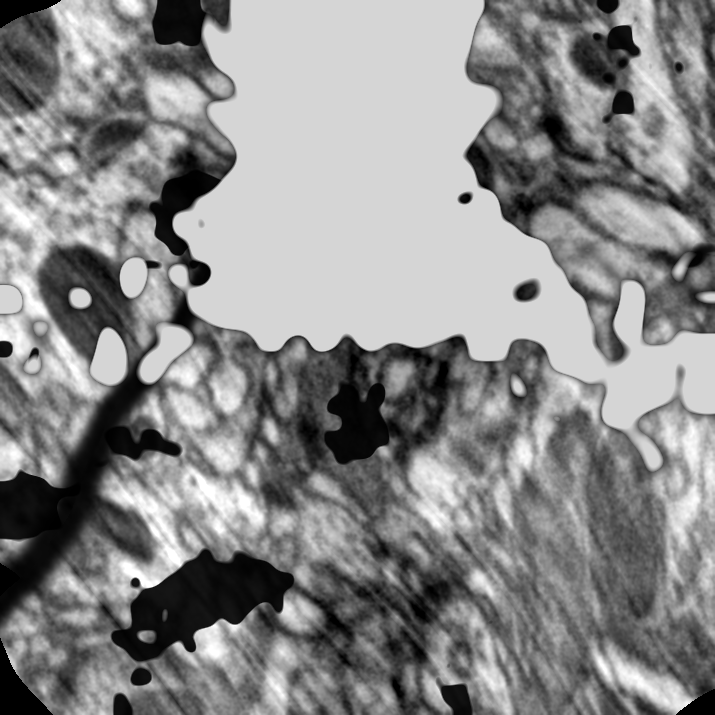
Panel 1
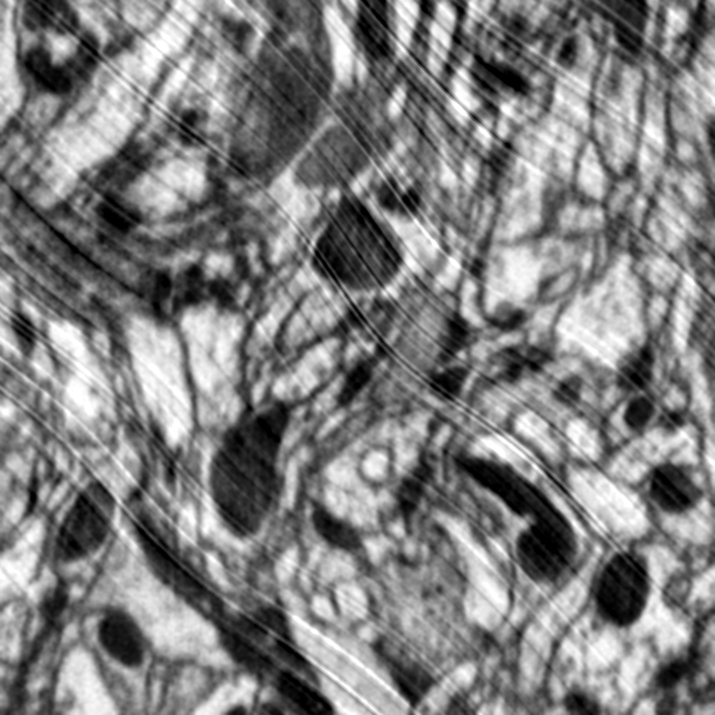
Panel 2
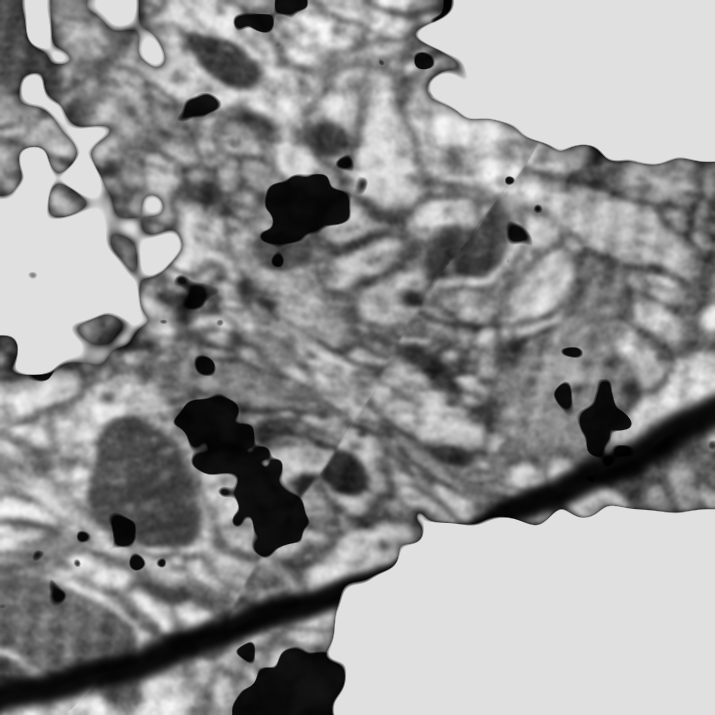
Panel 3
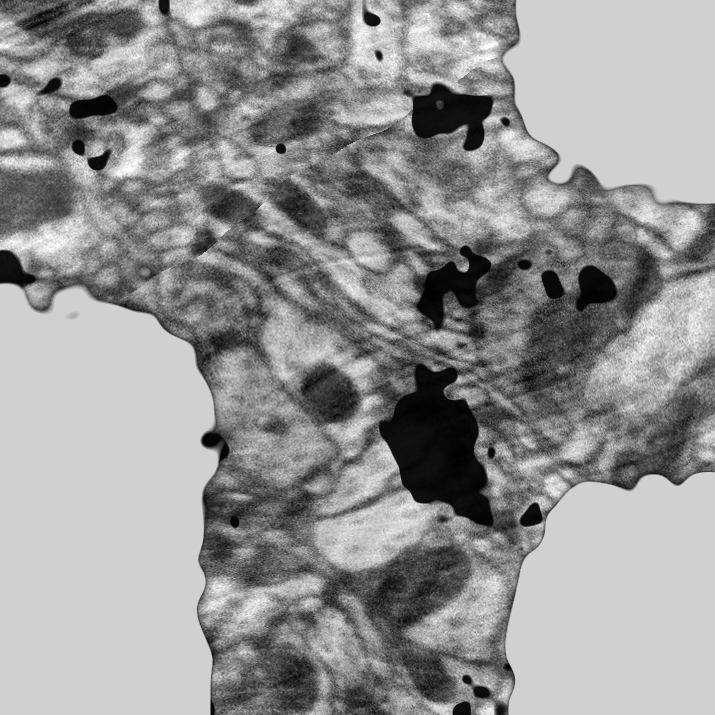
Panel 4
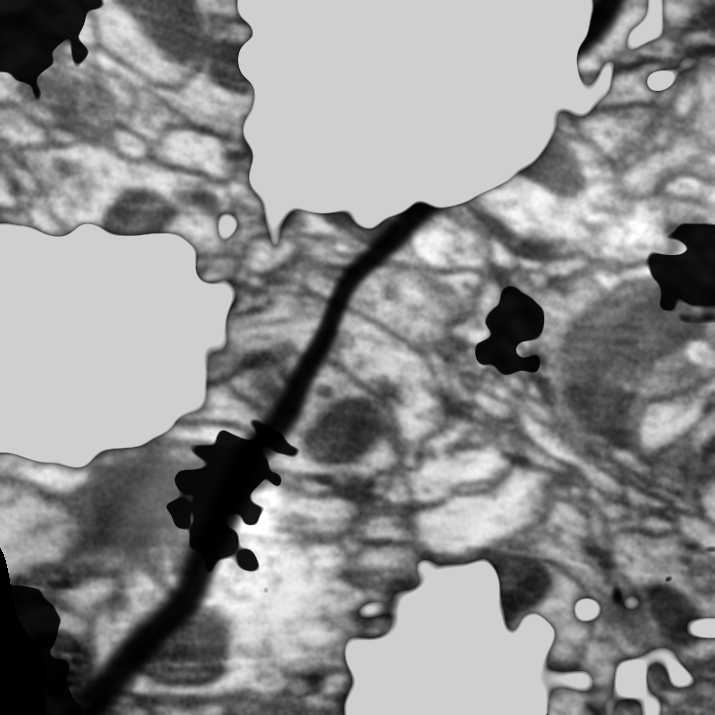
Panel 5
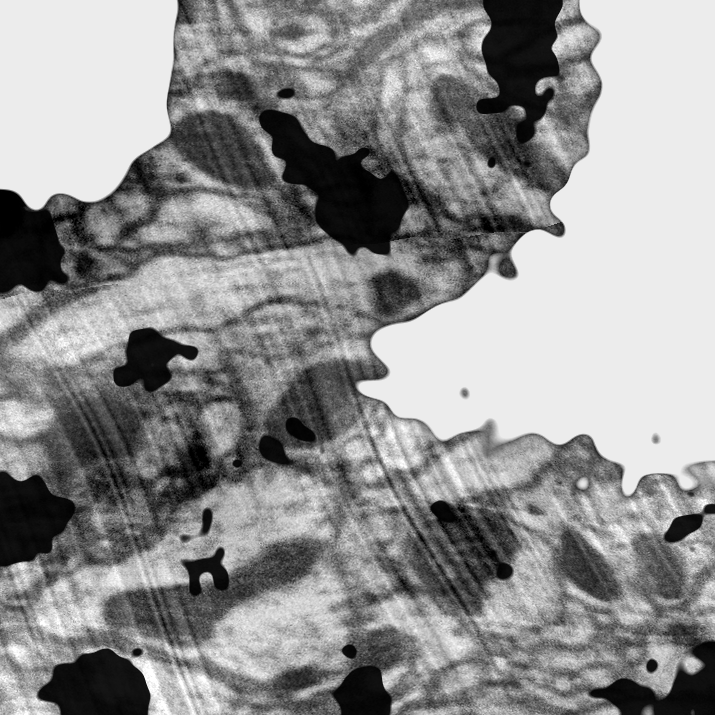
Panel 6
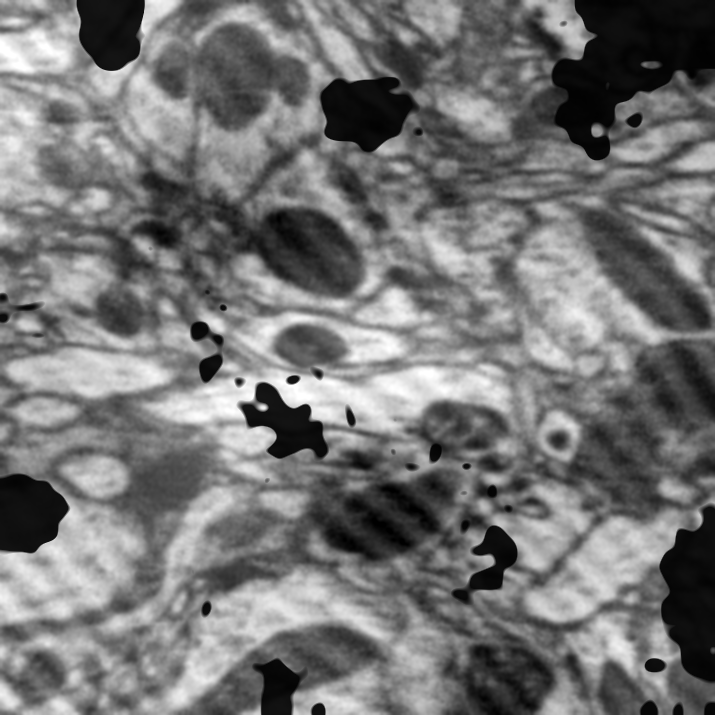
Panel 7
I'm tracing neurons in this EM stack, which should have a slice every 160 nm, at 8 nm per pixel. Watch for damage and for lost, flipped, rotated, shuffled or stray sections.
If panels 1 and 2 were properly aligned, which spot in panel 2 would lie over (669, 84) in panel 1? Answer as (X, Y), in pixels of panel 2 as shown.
(54, 467)

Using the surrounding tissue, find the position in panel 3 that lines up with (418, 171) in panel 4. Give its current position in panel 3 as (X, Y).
(416, 290)

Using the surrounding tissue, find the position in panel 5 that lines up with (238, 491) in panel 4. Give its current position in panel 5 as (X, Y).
(300, 469)

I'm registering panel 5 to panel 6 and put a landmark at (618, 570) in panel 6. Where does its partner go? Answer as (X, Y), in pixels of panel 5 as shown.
(638, 617)

